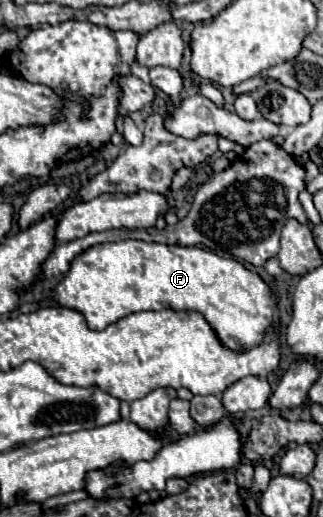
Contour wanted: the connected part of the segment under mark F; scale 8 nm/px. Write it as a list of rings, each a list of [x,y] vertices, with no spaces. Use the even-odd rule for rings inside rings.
[[[115,241],[93,245],[81,253],[73,263],[65,279],[55,287],[53,297],[69,309],[75,309],[85,315],[87,325],[93,331],[101,331],[107,325],[119,321],[121,317],[137,311],[197,311],[213,327],[217,339],[231,351],[247,351],[263,343],[267,331],[273,327],[273,313],[277,309],[277,297],[271,287],[257,275],[249,271],[243,263],[229,257],[219,257],[213,251],[201,247],[179,247],[179,245],[161,245],[145,241]]]

